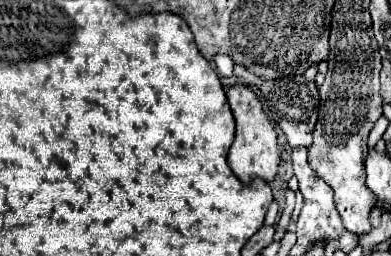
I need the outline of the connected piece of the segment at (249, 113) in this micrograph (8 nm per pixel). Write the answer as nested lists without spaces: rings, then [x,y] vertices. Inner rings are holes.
[[[233,86],[227,90],[227,98],[237,122],[237,134],[235,142],[229,150],[229,166],[237,174],[237,178],[243,184],[251,184],[253,178],[263,178],[265,182],[271,182],[277,176],[279,168],[279,144],[277,134],[273,130],[273,124],[269,122],[267,114],[261,108],[261,102],[247,86]]]

